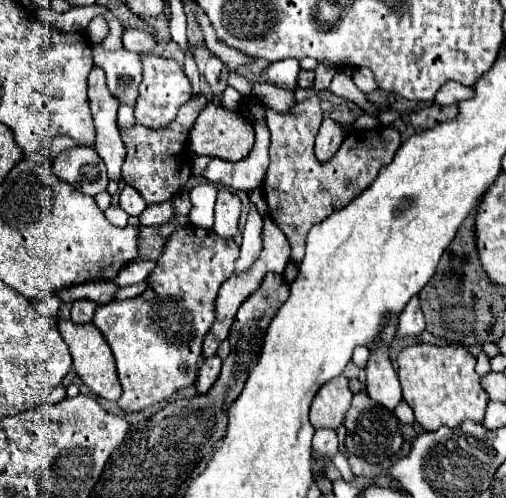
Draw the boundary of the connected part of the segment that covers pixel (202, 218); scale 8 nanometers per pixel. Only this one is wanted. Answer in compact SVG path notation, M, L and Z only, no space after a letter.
M211 183L197 185L189 191L191 197L191 211L189 211L189 221L197 227L211 229L213 225L213 205L217 197L217 187Z

